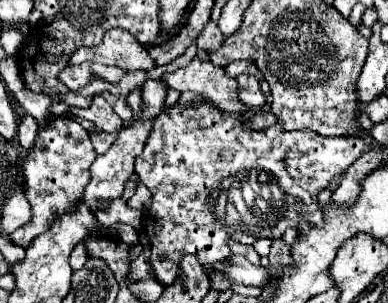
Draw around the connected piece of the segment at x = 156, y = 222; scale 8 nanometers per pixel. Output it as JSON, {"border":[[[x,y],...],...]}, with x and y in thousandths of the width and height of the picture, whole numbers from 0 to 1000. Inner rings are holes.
{"border":[[[448,340],[428,353],[397,406],[366,512],[351,518],[351,578],[392,637],[392,677],[371,710],[371,769],[392,809],[387,868],[423,941],[459,927],[459,868],[485,835],[505,842],[521,881],[567,888],[572,861],[593,848],[593,795],[649,809],[665,789],[727,782],[742,749],[768,749],[773,729],[830,749],[830,703],[814,683],[820,637],[954,492],[933,452],[830,452],[799,426],[747,439],[711,413],[680,432],[649,432],[619,393],[552,360],[557,347],[541,340],[495,340],[485,353]],[[613,584],[639,597],[634,611],[649,630],[644,670],[655,677],[634,677],[629,650],[619,670],[588,657],[582,591]]]}

